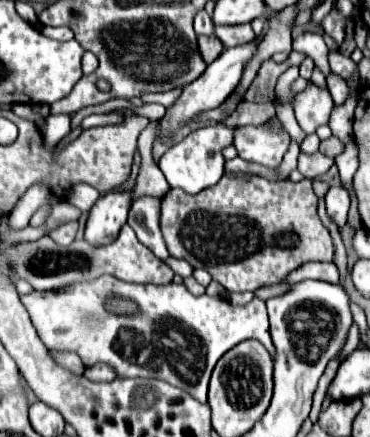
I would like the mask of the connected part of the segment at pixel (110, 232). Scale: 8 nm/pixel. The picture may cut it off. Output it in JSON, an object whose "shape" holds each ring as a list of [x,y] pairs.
{"shape":[[[112,191],[102,195],[90,209],[84,239],[90,245],[106,245],[118,237],[120,227],[126,223],[132,205],[130,191]]]}

